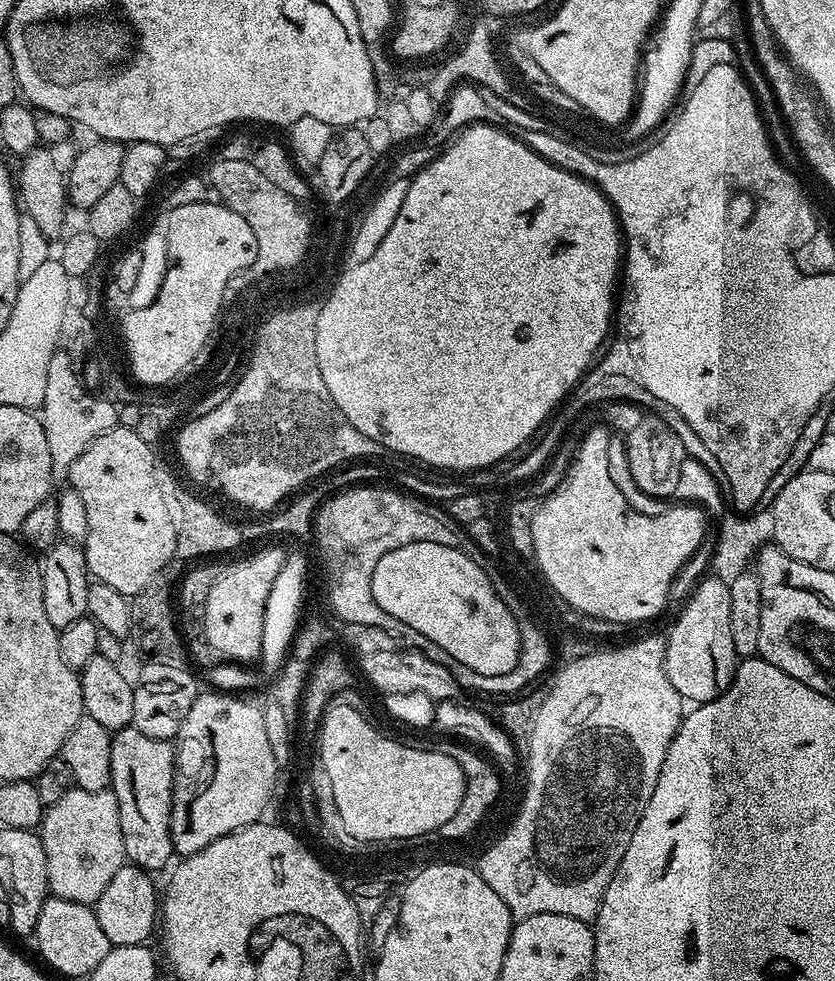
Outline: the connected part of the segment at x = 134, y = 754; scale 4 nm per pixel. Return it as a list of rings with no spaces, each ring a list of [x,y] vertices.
[[[134,727],[121,728],[112,737],[110,746],[110,774],[112,783],[110,791],[116,796],[118,814],[122,826],[122,846],[124,855],[136,867],[145,870],[160,868],[168,859],[173,859],[172,835],[170,834],[170,818],[172,817],[172,783],[176,773],[176,750],[167,740],[146,738]]]

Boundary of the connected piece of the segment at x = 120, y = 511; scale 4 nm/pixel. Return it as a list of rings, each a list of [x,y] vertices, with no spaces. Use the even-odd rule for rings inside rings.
[[[115,427],[104,432],[92,444],[85,446],[76,461],[66,473],[67,483],[76,491],[78,498],[86,505],[88,533],[82,545],[88,571],[99,583],[114,586],[129,598],[144,589],[148,576],[153,576],[156,568],[161,568],[172,552],[172,527],[166,514],[164,496],[159,493],[158,472],[152,467],[156,464],[153,445],[142,442],[136,429]]]

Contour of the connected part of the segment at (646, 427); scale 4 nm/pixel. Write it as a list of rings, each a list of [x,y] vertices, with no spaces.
[[[629,402],[609,403],[605,410],[609,421],[606,422],[617,433],[624,433],[628,464],[638,488],[653,498],[664,500],[673,497],[676,490],[678,462],[676,457],[674,458],[676,446],[670,439],[665,423],[643,407]]]

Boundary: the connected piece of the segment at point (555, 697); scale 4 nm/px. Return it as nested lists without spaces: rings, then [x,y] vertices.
[[[648,634],[643,637],[640,643],[636,644],[636,648],[623,648],[620,652],[612,652],[612,656],[591,656],[588,660],[580,660],[580,664],[572,664],[572,668],[568,668],[568,672],[564,672],[564,676],[560,676],[560,680],[556,680],[556,692],[552,692],[552,696],[548,696],[548,704],[544,704],[540,708],[540,720],[535,720],[534,731],[532,732],[532,788],[522,792],[521,804],[524,805],[524,816],[519,816],[516,820],[516,829],[510,832],[505,840],[500,840],[500,845],[493,849],[489,856],[484,856],[484,876],[482,882],[486,882],[486,886],[490,886],[494,890],[494,894],[498,894],[498,898],[502,898],[502,902],[506,902],[506,906],[511,910],[513,917],[523,918],[525,916],[533,916],[534,914],[566,914],[566,918],[578,918],[585,922],[595,921],[600,909],[600,899],[606,894],[606,886],[610,882],[610,878],[614,878],[614,874],[622,862],[622,854],[626,854],[626,846],[630,846],[630,838],[646,810],[646,802],[650,802],[650,794],[654,794],[654,785],[658,782],[658,774],[662,774],[662,762],[666,762],[666,750],[676,736],[676,731],[680,729],[680,721],[686,715],[685,701],[681,700],[678,690],[674,690],[674,686],[670,686],[670,678],[666,678],[664,642],[665,637],[663,635],[649,636]]]

